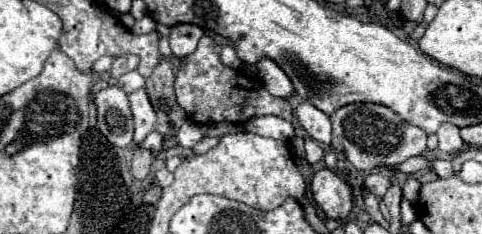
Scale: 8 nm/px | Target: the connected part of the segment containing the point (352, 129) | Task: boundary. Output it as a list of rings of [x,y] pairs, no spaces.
[[[347,104],[337,108],[329,118],[333,122],[333,150],[357,170],[371,170],[379,164],[395,166],[427,150],[427,132],[405,122],[399,114],[381,104]]]

